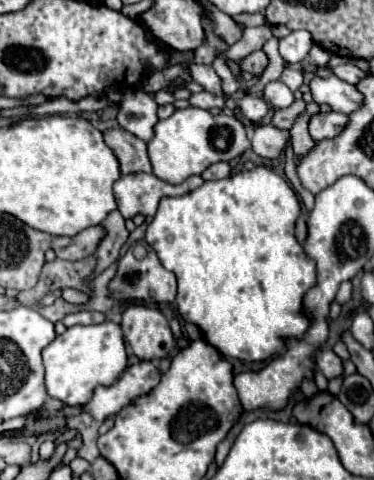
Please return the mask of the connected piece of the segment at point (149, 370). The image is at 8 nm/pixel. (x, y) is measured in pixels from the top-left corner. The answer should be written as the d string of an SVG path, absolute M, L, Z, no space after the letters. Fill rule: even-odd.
M134 363L116 379L116 383L108 387L96 387L88 403L80 405L80 409L98 421L106 421L108 417L114 417L118 411L128 407L128 403L148 395L148 391L152 391L160 379L162 371L156 363Z

